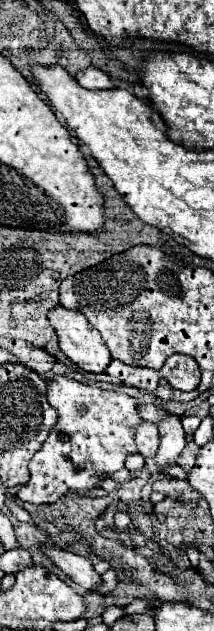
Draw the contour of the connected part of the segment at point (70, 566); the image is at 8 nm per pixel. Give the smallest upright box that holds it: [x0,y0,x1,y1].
[44,546,102,592]

